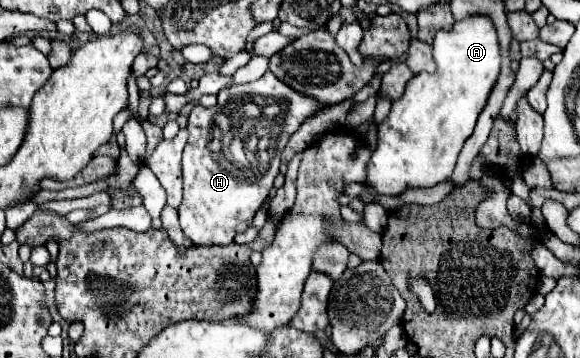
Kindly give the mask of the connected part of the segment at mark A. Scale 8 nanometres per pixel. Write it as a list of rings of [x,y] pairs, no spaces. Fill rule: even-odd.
[[[469,17],[453,23],[451,31],[439,31],[433,41],[433,57],[437,71],[409,79],[403,97],[393,101],[389,115],[377,125],[377,147],[363,181],[367,189],[359,195],[363,203],[377,203],[379,195],[399,197],[407,189],[433,187],[453,175],[457,155],[471,137],[501,67],[491,19]]]

